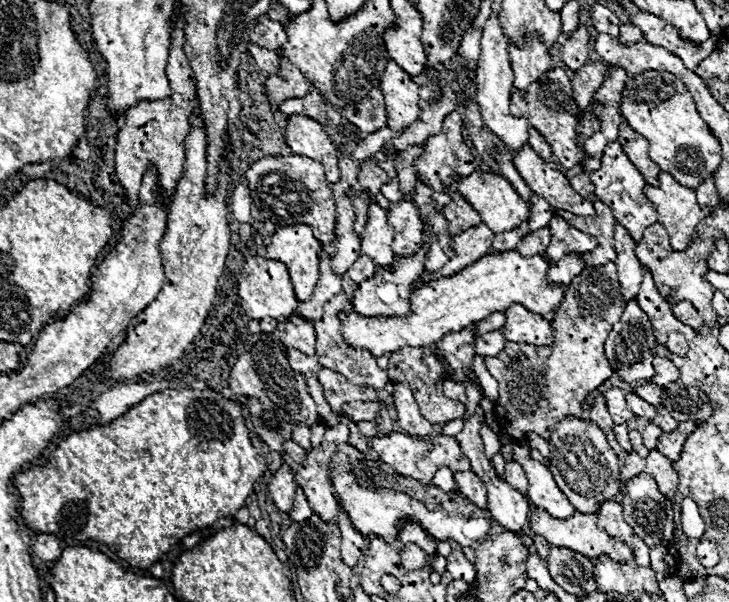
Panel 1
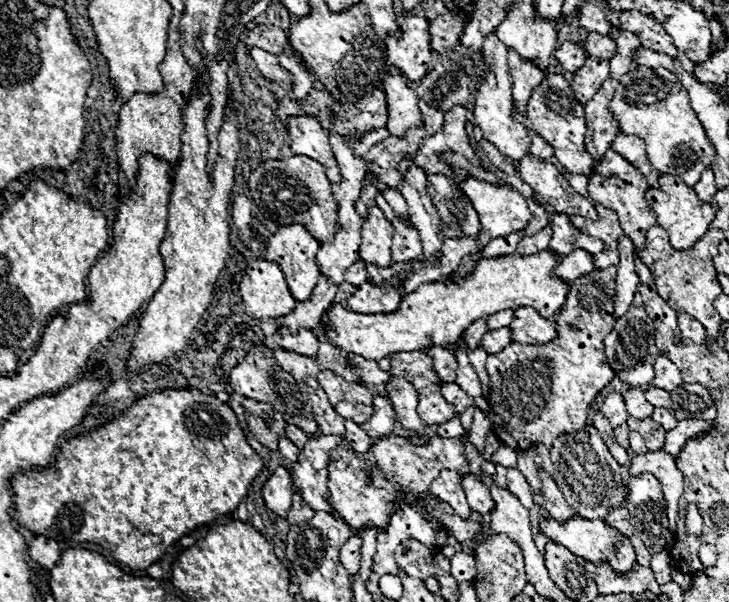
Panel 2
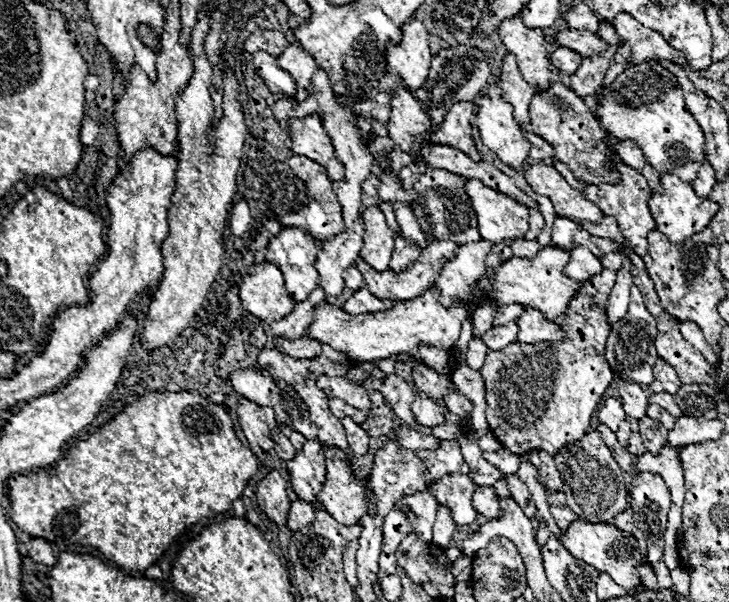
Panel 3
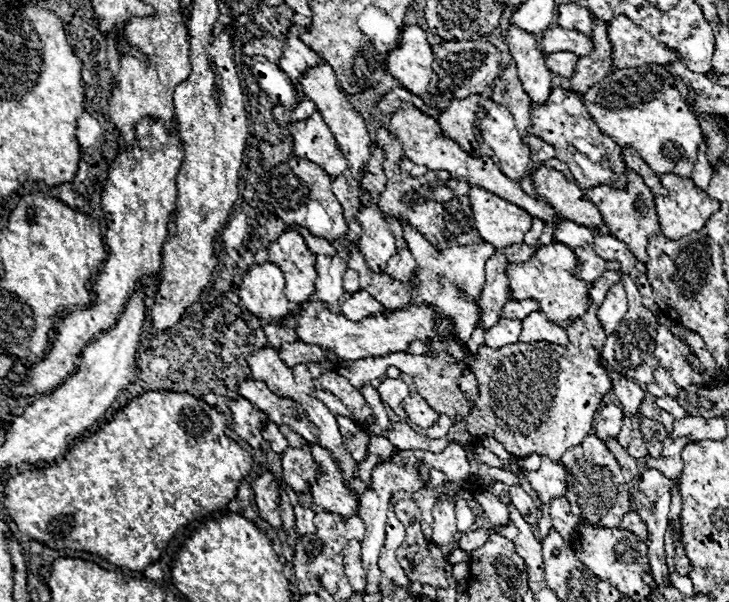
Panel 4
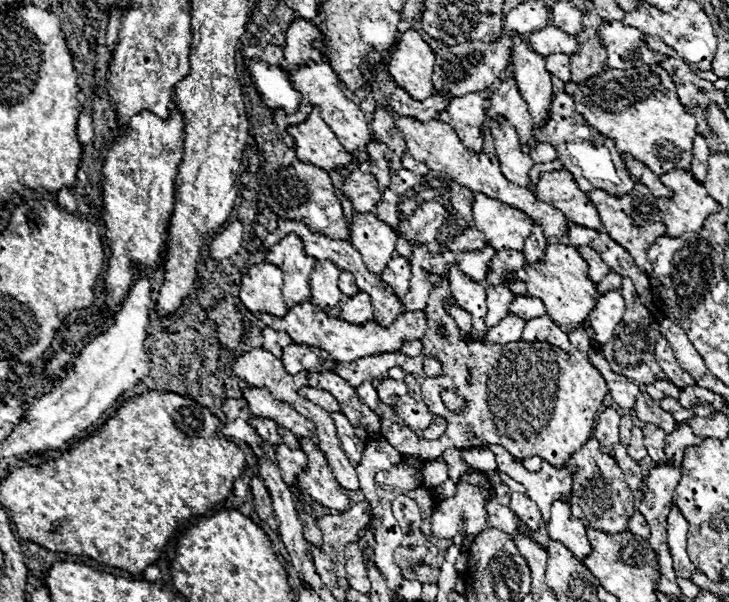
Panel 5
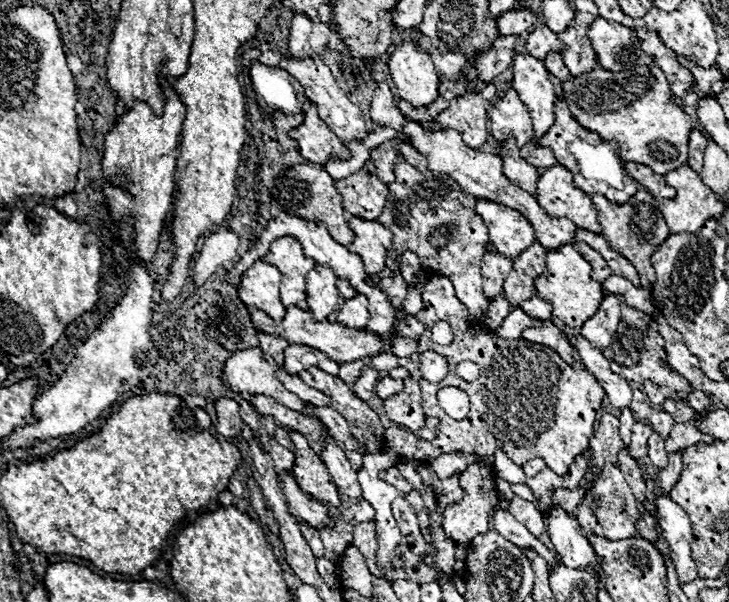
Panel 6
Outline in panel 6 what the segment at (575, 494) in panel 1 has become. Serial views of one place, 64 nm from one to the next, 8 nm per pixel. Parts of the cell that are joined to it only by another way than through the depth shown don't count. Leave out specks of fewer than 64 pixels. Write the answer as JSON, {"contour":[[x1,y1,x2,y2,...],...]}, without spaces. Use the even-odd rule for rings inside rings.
{"contour":[[604,464,600,478,594,482,592,492,586,494,586,500,576,508,576,520,580,522,580,528,586,534,596,534,608,540,622,540,622,538,640,538,640,532,636,528,636,522,640,518,640,510,636,504,636,498,626,484,620,468,612,464]]}

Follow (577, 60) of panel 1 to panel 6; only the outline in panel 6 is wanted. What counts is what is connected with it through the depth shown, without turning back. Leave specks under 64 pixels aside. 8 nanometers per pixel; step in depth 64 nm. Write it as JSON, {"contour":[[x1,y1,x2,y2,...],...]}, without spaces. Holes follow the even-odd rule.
{"contour":[[556,52,546,54,544,66,546,66,546,70,548,70,550,74,554,74,558,80,568,80,568,78,570,78,570,72,568,72,564,60,560,60,560,56,558,56]]}

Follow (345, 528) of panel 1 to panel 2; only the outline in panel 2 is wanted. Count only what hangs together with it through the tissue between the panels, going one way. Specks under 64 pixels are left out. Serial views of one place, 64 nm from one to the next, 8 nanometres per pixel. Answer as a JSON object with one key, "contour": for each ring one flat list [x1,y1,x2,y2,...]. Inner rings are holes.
{"contour":[[352,536,340,550,340,560,342,560,344,568,348,570,350,578,354,578,354,574,360,568,360,544,362,544,362,540,358,536]]}

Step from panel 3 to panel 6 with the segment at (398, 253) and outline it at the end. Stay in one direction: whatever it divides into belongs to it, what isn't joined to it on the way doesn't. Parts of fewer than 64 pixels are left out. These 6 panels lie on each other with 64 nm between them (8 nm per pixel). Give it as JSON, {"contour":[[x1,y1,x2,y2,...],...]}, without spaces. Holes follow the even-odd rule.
{"contour":[[398,274,394,278,382,278,378,282,378,288,388,296,388,300,390,300,390,304,394,308,402,306,404,298,406,298,406,292,408,292,408,288,406,288,406,284,402,280,402,274]]}

